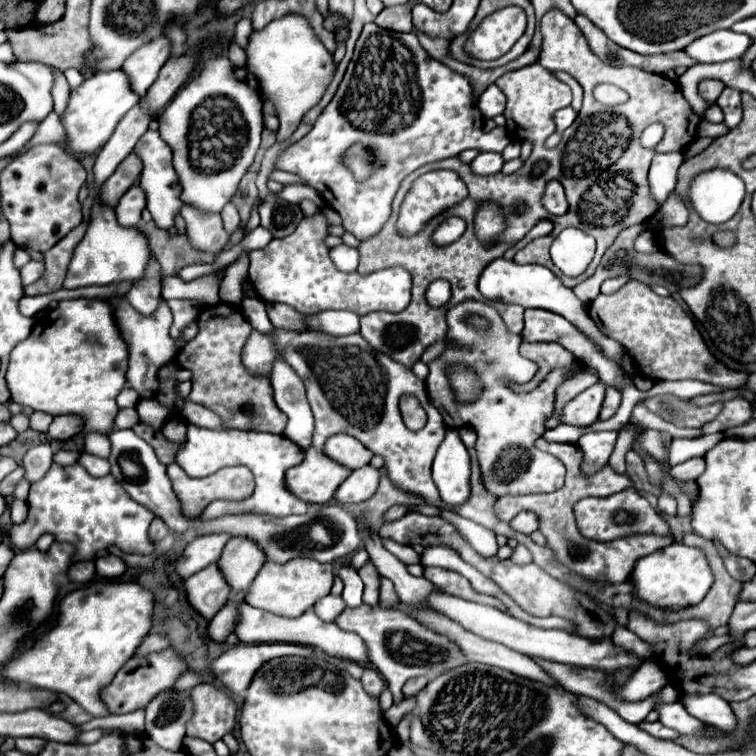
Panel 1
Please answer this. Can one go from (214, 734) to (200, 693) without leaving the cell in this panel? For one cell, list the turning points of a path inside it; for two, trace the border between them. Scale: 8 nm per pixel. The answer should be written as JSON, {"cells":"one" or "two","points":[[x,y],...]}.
{"cells":"one","points":[[211,727]]}

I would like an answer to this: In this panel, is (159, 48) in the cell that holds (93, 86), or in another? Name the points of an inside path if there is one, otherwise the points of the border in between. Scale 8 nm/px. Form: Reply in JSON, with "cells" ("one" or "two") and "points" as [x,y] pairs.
{"cells":"two","points":[[121,68],[124,68],[125,74],[128,74],[129,82],[131,83],[132,89],[141,98]]}

